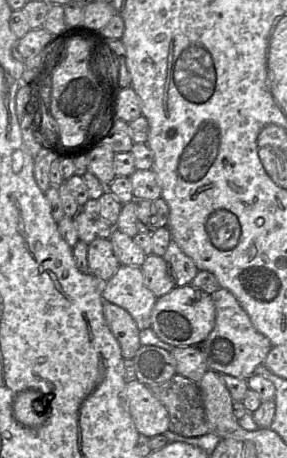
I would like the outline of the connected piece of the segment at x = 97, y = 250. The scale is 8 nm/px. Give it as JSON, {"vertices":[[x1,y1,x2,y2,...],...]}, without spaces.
{"vertices":[[96,237,88,244,87,261,89,273,101,282,107,282,120,267,109,238]]}

